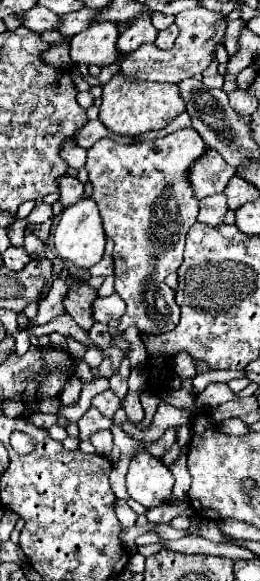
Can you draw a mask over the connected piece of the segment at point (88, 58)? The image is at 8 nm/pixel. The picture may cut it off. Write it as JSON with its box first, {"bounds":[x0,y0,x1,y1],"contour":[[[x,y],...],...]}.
{"bounds":[70,22,120,66],"contour":[[[96,22],[70,42],[72,62],[84,62],[88,66],[110,66],[120,54],[116,48],[118,26],[114,22]]]}

